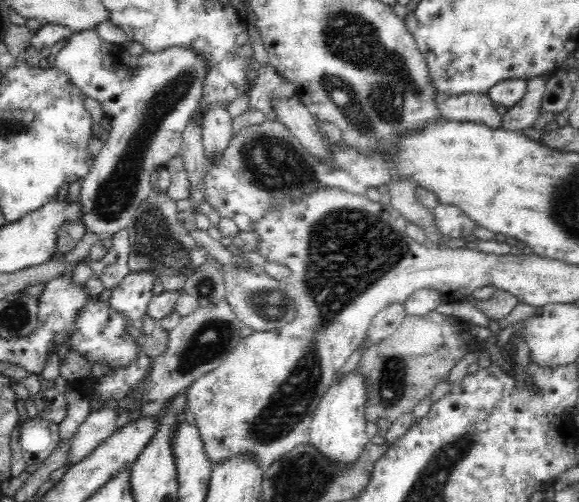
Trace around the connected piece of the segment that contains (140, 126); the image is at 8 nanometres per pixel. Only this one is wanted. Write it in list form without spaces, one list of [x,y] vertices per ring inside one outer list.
[[[96,29],[75,32],[58,52],[56,68],[66,74],[69,82],[82,91],[86,98],[98,100],[112,124],[108,140],[102,144],[100,152],[93,158],[88,174],[81,180],[77,202],[82,211],[80,222],[86,232],[108,238],[126,229],[142,202],[154,193],[151,186],[152,169],[158,165],[165,166],[178,156],[183,132],[198,110],[207,72],[205,62],[197,58],[197,54],[184,47],[172,47],[158,54],[144,52],[135,58],[129,56],[122,46],[102,40]]]

